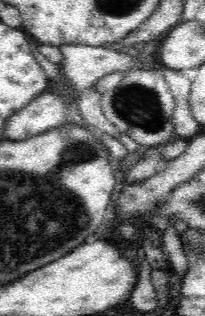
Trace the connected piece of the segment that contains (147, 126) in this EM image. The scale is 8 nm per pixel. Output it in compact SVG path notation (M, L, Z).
M152 67L129 72L122 82L111 91L101 94L102 110L105 117L129 135L133 141L153 148L154 145L167 143L174 133L173 114L175 100L163 77L163 72Z

